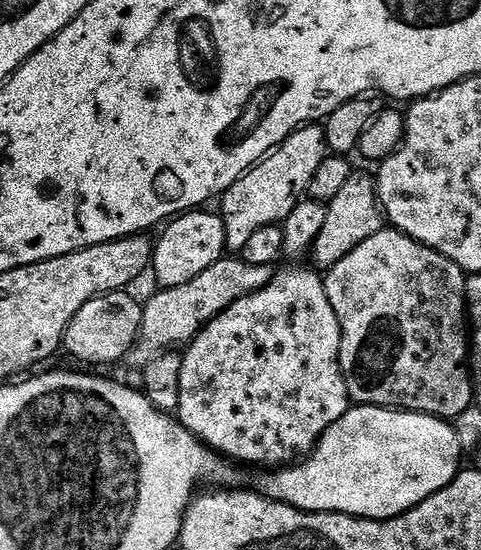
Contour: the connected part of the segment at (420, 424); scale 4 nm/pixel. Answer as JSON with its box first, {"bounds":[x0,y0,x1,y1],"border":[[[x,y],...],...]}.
{"bounds":[259,404,463,522],"border":[[[357,404],[327,428],[312,454],[296,464],[266,473],[269,475],[262,480],[259,490],[271,501],[285,502],[296,510],[347,512],[353,518],[374,518],[383,522],[414,510],[423,500],[451,484],[462,465],[461,457],[463,451],[456,429],[446,419],[433,414],[416,414],[414,410]]]}

